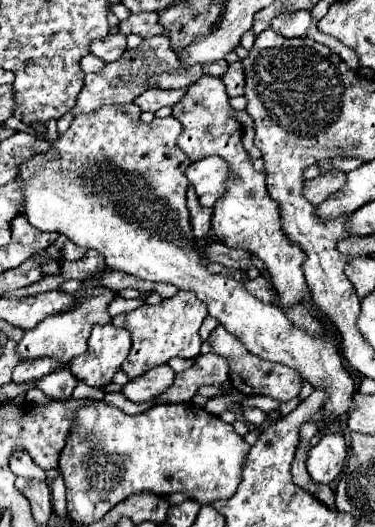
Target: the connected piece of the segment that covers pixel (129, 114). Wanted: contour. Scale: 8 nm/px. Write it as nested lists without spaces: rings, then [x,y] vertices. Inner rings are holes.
[[[110,104],[98,108],[96,112],[76,116],[68,132],[60,136],[48,152],[22,164],[20,178],[24,180],[24,216],[28,222],[44,232],[60,232],[82,248],[98,250],[112,270],[140,276],[142,280],[150,282],[168,282],[178,290],[194,292],[196,298],[208,306],[208,314],[216,318],[230,334],[238,336],[248,352],[262,360],[294,368],[302,380],[312,384],[312,388],[324,388],[328,392],[328,400],[322,406],[324,422],[334,422],[340,416],[348,416],[354,408],[356,384],[344,370],[334,340],[330,336],[310,336],[306,330],[294,326],[278,306],[264,304],[248,294],[242,282],[236,282],[230,276],[216,276],[206,270],[204,254],[200,252],[198,242],[192,238],[190,214],[186,208],[188,180],[184,170],[190,166],[190,158],[176,144],[182,124],[174,116],[154,118],[150,124],[144,124],[140,122],[140,114],[142,110],[134,104]]]

